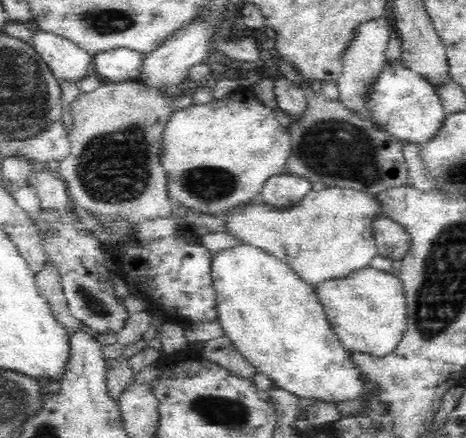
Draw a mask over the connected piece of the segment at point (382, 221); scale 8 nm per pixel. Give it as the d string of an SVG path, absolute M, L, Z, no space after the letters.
M387 217L380 218L374 222L373 232L377 254L402 261L410 251L411 235L398 222Z

